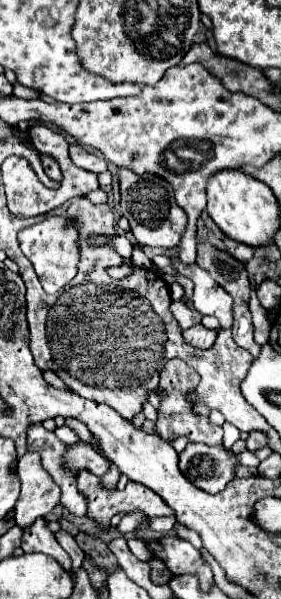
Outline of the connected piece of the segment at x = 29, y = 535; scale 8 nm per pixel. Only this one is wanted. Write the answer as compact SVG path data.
M38 518L32 526L22 530L22 550L24 552L42 552L56 558L66 570L70 570L70 560L64 548L58 544L54 532L48 528L46 518Z

